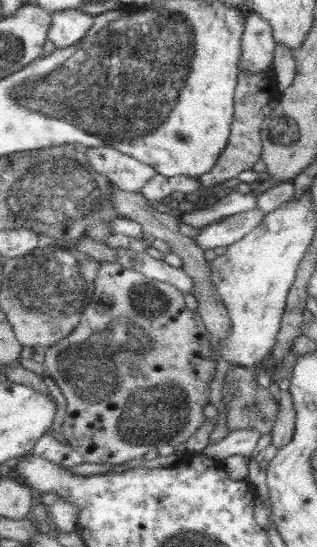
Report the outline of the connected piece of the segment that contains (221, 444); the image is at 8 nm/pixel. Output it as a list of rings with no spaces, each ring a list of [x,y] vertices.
[[[232,429],[215,444],[207,444],[201,454],[215,461],[222,461],[230,455],[248,456],[255,447],[260,433],[255,429]]]

